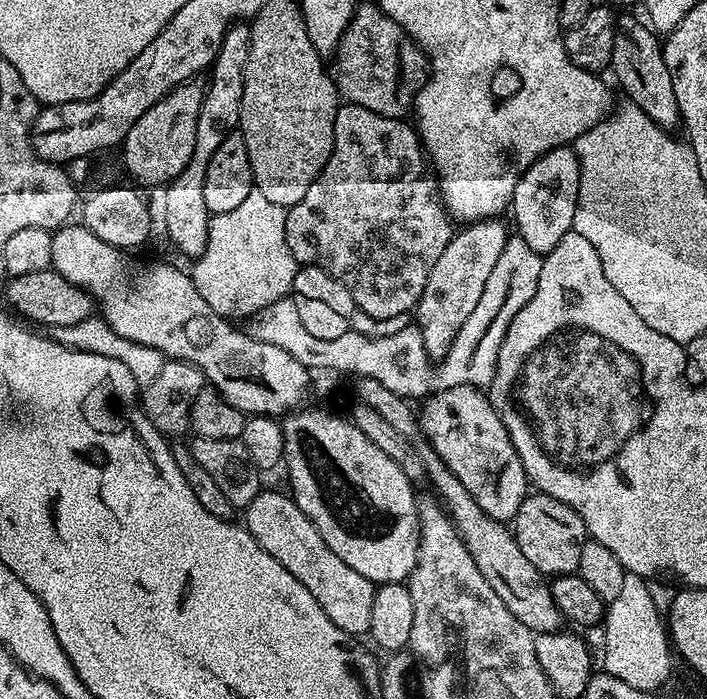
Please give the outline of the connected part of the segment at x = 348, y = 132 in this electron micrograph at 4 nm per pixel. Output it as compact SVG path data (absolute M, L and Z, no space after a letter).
M341 103L336 110L334 146L326 166L318 174L318 178L310 182L310 190L306 190L302 202L298 202L286 211L286 246L297 265L321 268L334 278L338 278L338 282L342 282L346 290L350 290L350 298L356 303L357 309L370 314L370 318L379 320L402 316L415 309L416 304L422 298L422 290L426 290L426 278L430 278L430 270L434 270L434 262L438 262L442 250L446 250L446 246L452 241L454 235L453 221L445 209L444 201L440 199L438 180L430 171L424 146L420 143L415 127L411 123L404 123L408 122L403 119L386 118L382 114L374 114L374 110L366 110L357 104Z

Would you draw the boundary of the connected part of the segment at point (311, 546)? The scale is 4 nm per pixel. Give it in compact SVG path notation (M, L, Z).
M261 490L254 502L243 509L242 516L243 527L256 539L258 546L262 546L270 558L282 562L282 566L286 566L286 570L290 570L290 574L294 574L294 578L298 578L298 582L302 582L302 586L314 594L318 606L326 610L326 618L330 618L338 630L350 638L363 637L368 633L377 585L362 578L358 570L350 570L350 566L346 566L346 562L342 562L342 558L338 558L338 554L326 546L314 522L302 514L291 495Z

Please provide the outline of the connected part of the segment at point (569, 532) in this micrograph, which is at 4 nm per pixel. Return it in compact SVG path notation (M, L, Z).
M545 492L525 496L514 517L514 535L522 554L526 554L526 559L539 572L543 572L545 577L555 578L579 573L582 546L589 539L589 534L580 513L566 506L566 502L558 502L558 498L552 498Z

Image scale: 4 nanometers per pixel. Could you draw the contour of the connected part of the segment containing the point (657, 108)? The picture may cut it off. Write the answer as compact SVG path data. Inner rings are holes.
M632 14L616 16L614 30L614 50L610 72L616 75L620 88L627 99L653 120L659 128L676 130L681 127L678 98L674 98L674 82L670 82L670 70L666 66L662 40L659 35L643 19Z

